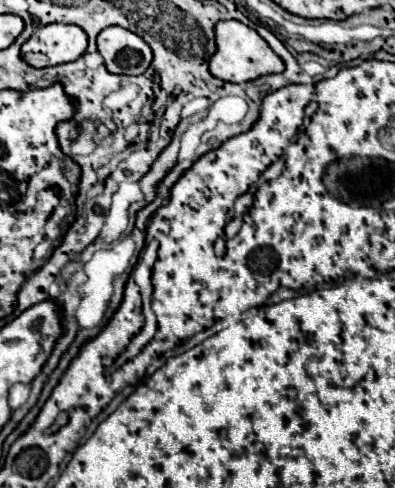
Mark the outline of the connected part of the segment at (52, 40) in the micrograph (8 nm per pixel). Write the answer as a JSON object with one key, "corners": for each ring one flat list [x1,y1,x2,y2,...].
{"corners":[[48,24,22,46,22,58,34,68,56,66,80,58,86,46,88,34,80,26]]}

